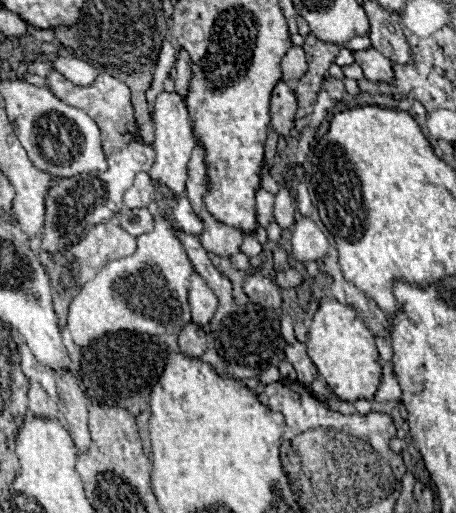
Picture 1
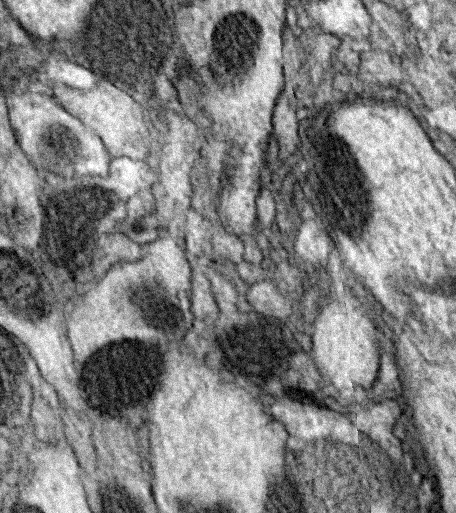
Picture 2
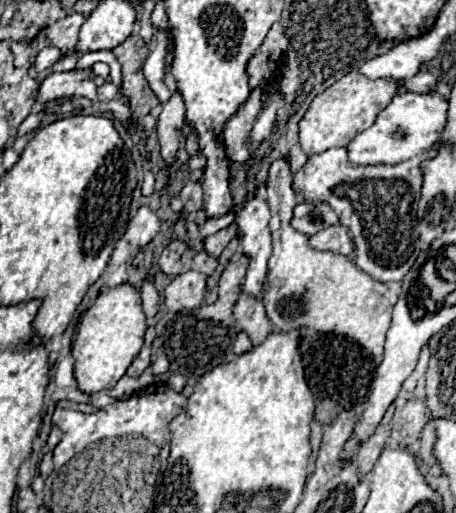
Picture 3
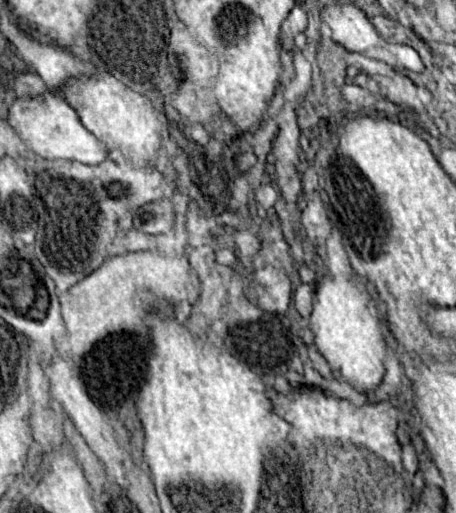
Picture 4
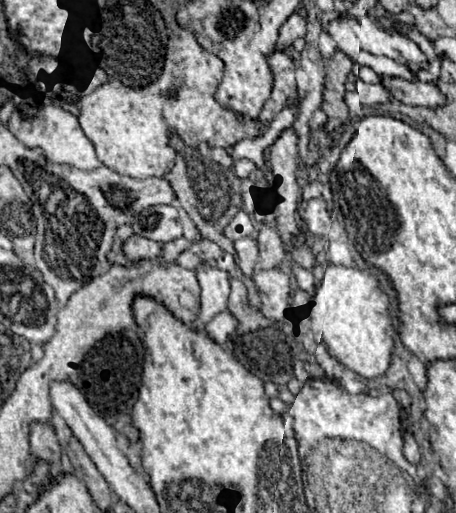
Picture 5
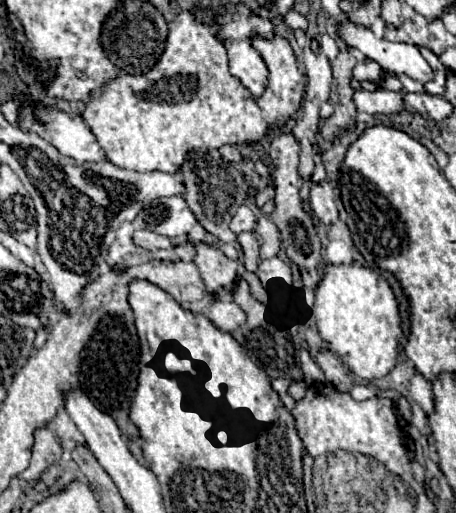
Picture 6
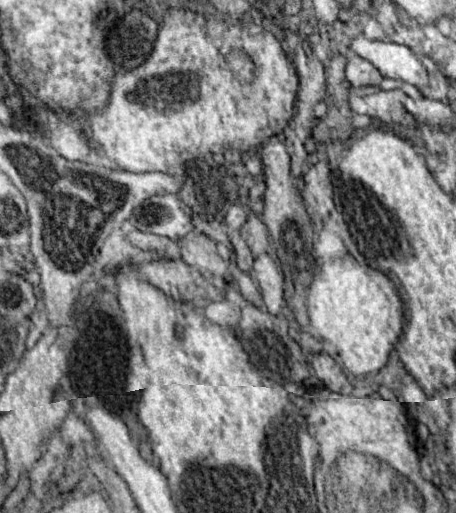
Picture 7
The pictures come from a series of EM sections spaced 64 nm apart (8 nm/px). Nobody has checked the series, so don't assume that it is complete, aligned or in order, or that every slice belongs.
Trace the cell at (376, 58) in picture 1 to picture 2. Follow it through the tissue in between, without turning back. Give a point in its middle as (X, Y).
(375, 67)

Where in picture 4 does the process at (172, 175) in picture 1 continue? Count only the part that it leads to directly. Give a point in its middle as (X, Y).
(158, 283)

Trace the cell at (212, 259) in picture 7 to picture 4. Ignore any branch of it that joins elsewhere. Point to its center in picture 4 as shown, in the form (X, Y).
(211, 305)

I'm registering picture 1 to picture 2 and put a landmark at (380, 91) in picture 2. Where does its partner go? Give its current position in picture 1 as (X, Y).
(382, 100)

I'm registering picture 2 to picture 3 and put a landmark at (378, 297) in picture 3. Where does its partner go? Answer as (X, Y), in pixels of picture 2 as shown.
(79, 306)

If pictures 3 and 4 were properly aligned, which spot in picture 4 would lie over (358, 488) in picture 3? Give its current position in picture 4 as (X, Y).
(97, 488)

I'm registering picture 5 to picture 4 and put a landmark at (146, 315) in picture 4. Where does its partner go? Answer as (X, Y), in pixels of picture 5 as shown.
(145, 321)

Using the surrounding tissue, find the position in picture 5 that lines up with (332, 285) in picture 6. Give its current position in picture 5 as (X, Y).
(333, 279)

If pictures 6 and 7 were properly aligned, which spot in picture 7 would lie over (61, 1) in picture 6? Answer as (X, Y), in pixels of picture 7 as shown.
(52, 1)

